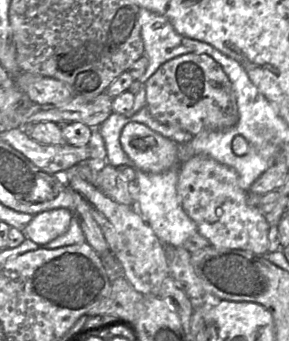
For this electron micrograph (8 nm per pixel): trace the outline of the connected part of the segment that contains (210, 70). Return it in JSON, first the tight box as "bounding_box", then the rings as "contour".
{"bounding_box":[146,53,239,136],"contour":[[[187,53],[162,64],[147,80],[146,107],[158,122],[179,128],[195,136],[202,132],[226,131],[239,121],[237,97],[234,87],[221,65],[207,54]]]}

